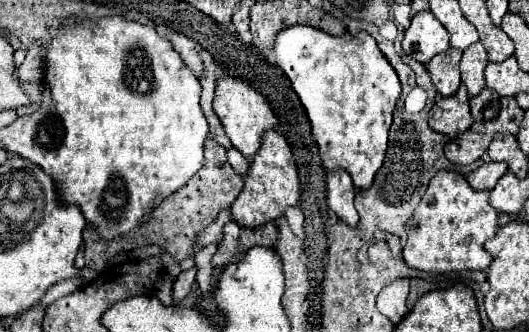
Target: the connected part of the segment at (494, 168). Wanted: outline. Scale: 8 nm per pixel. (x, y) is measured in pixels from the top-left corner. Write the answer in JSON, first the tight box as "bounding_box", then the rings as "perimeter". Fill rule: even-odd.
{"bounding_box":[465,162,507,190],"perimeter":[[[487,162],[477,170],[469,172],[465,178],[475,190],[493,190],[497,180],[507,172],[507,164],[503,162]]]}

